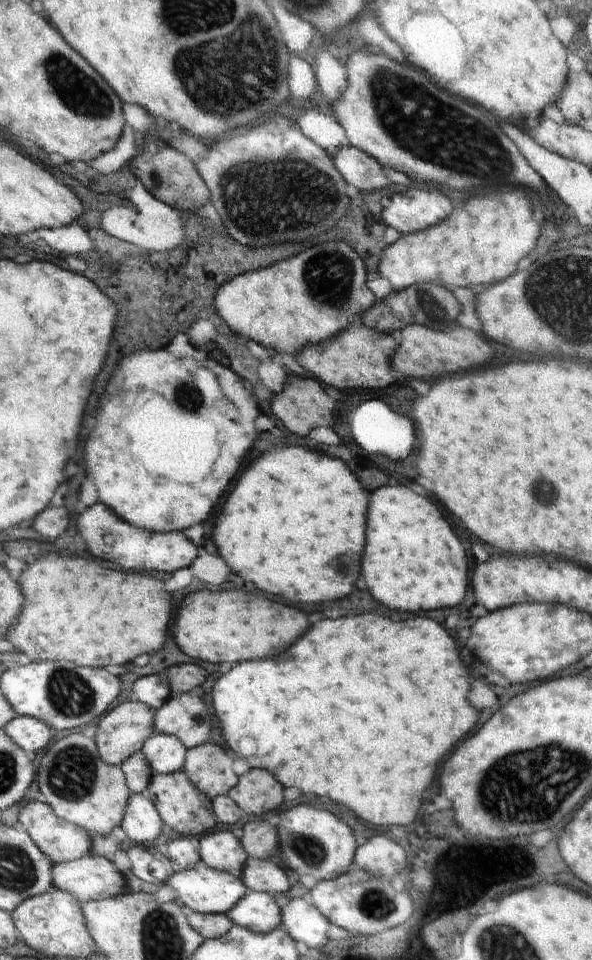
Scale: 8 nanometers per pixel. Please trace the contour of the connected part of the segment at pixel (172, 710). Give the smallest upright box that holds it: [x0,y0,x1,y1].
[155,693,217,749]

